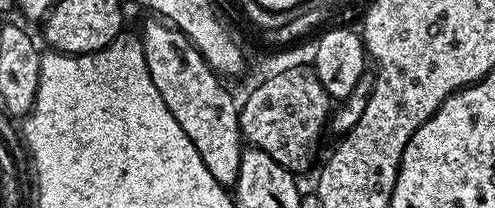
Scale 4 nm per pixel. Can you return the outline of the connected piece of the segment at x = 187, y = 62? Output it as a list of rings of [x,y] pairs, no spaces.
[[[152,20],[156,21],[146,22],[144,30],[138,33],[149,77],[166,107],[170,107],[170,115],[178,119],[178,127],[186,131],[198,155],[202,155],[206,171],[214,175],[219,185],[235,186],[242,152],[238,101],[224,90],[225,82],[208,66],[200,50],[189,42],[184,33],[163,20]]]

